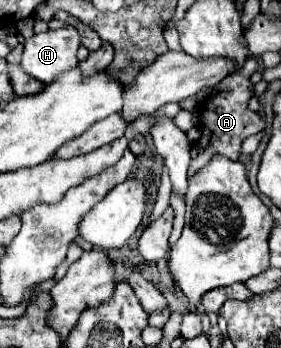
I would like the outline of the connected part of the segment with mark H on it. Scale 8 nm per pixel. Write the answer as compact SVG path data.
M75 27L33 35L25 41L21 69L45 85L53 83L63 71L77 67L79 61L75 53L79 43L81 41Z

